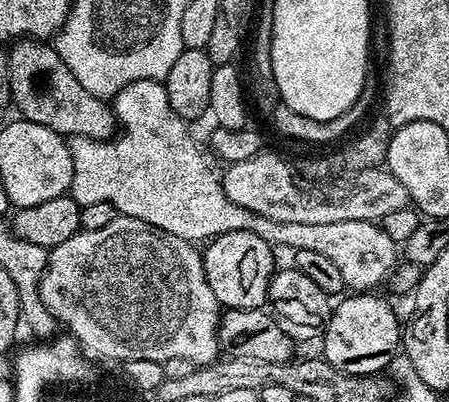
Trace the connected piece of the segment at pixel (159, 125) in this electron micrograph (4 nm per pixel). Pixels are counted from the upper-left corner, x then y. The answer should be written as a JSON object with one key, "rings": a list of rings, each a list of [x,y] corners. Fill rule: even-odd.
{"rings":[[[147,80],[139,84],[130,84],[115,97],[115,111],[120,124],[119,135],[111,140],[92,140],[82,136],[72,137],[68,141],[73,163],[73,177],[68,195],[77,204],[91,202],[111,202],[117,213],[139,219],[142,222],[167,230],[178,238],[192,242],[208,242],[214,236],[222,236],[228,232],[254,232],[259,238],[266,240],[271,246],[282,244],[288,250],[312,250],[335,262],[339,275],[343,278],[346,289],[357,294],[365,294],[377,290],[385,279],[394,275],[399,264],[399,246],[382,230],[380,223],[372,220],[356,220],[355,222],[275,222],[271,218],[263,218],[227,198],[221,185],[221,176],[213,173],[209,165],[210,157],[201,153],[199,145],[193,141],[189,133],[190,125],[171,110],[171,102],[167,102],[167,90],[159,80]]]}

